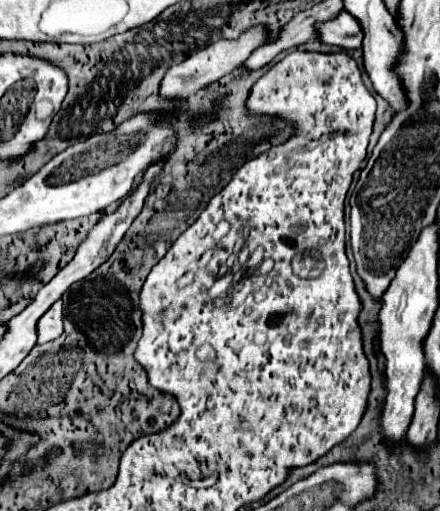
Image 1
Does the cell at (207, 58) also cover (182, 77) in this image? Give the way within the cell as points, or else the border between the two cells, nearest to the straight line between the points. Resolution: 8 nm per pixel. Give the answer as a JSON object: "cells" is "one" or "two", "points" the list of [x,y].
{"cells":"one","points":[[193,64]]}

